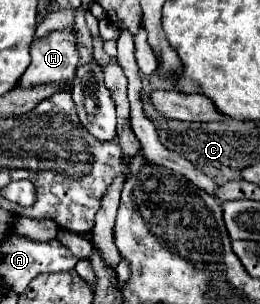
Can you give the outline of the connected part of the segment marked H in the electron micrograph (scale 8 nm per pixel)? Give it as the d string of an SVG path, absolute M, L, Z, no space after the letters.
M55 29L31 43L31 65L19 85L35 87L49 81L73 81L77 65L79 49L75 29Z

